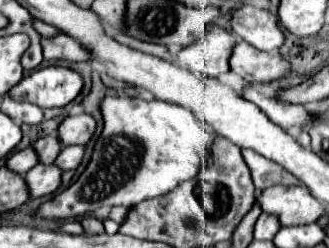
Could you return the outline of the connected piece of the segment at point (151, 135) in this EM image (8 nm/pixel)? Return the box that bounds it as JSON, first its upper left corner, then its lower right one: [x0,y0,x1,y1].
[36,98,214,218]

